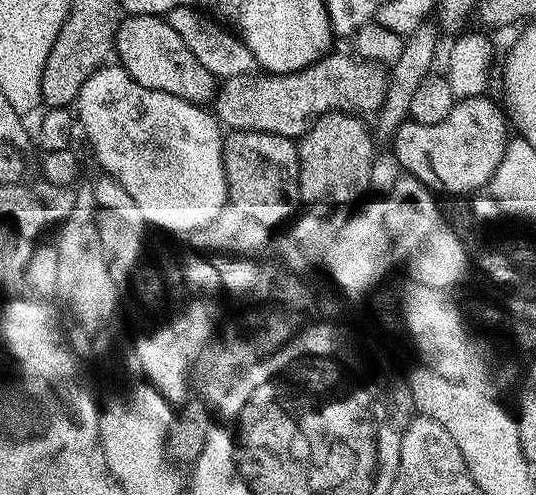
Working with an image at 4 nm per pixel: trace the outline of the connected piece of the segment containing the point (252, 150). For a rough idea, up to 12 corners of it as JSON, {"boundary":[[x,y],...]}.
{"boundary":[[226,132],[230,206],[264,229],[301,207],[299,149],[277,133]]}

